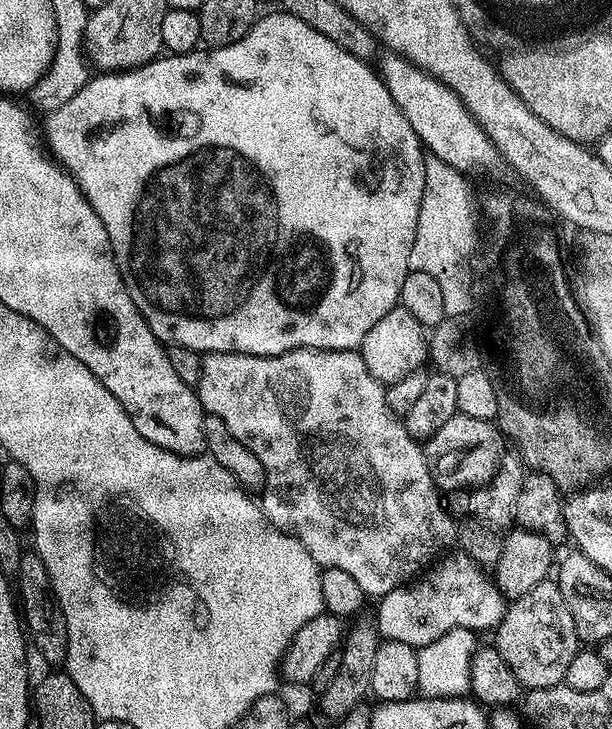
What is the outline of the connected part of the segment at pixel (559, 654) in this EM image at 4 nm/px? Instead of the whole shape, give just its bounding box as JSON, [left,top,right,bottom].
[494,578,578,689]

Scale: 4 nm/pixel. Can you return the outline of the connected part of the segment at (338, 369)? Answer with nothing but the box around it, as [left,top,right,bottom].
[194,348,457,598]

